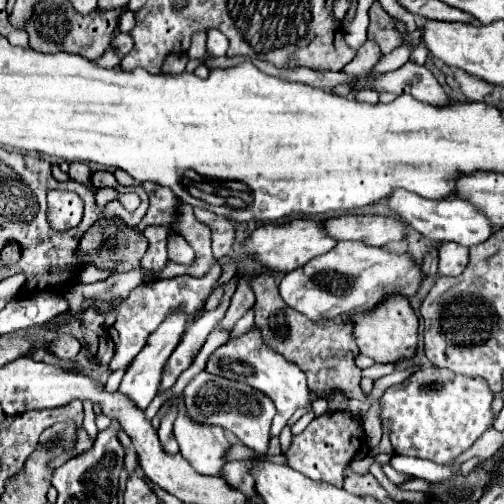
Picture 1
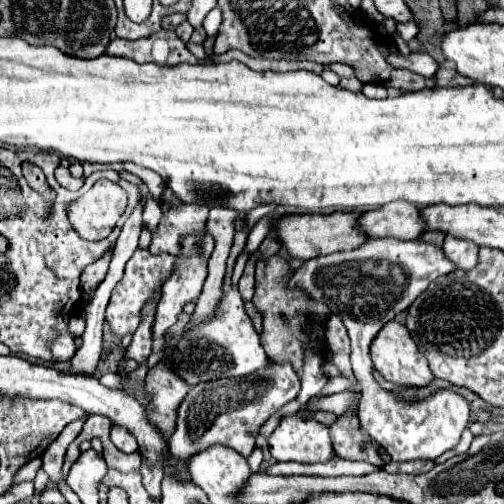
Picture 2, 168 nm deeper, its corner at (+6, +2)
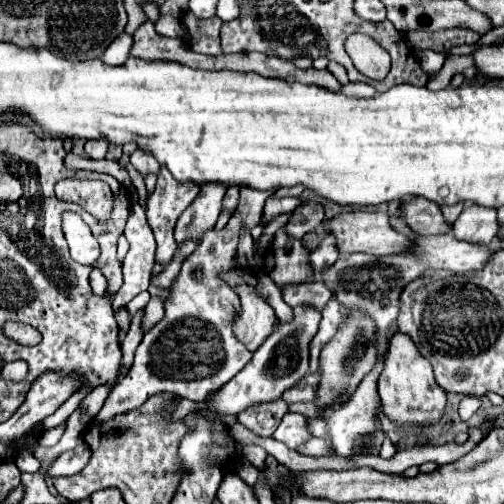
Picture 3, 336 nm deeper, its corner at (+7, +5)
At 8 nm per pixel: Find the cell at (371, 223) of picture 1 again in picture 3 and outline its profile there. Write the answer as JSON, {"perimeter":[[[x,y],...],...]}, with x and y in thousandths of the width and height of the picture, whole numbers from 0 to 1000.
{"perimeter":[[[819,391],[815,399],[800,403],[796,419],[800,435],[827,466],[879,466],[899,454],[899,446],[879,435],[871,407],[851,395]]]}

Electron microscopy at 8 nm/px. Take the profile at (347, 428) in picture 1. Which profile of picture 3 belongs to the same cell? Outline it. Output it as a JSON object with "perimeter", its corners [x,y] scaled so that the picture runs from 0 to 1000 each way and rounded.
{"perimeter":[[[565,819],[558,843],[542,859],[542,867],[558,879],[565,879],[573,891],[589,891],[597,879],[613,871],[609,847],[605,847],[605,827],[593,819]]]}

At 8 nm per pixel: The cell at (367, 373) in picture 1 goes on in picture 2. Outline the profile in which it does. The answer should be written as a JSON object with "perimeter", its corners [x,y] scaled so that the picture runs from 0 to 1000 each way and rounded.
{"perimeter":[[[671,746],[671,750],[651,750],[651,758],[647,758],[647,766],[639,770],[639,778],[635,778],[635,782],[663,782],[663,778],[679,778],[679,774],[687,774],[687,770],[690,770],[690,762],[694,762],[694,754],[690,754],[690,750],[679,750],[679,746]]]}

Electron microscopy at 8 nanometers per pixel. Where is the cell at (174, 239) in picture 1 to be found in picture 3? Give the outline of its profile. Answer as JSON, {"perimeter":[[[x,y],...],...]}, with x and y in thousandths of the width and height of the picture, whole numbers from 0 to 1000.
{"perimeter":[[[319,327],[308,379],[304,379],[292,397],[290,429],[304,458],[308,478],[312,478],[312,518],[323,530],[335,526],[335,518],[339,518],[347,494],[351,494],[347,470],[343,470],[347,442],[351,442],[359,419],[367,419],[367,411],[375,411],[375,403],[391,391],[391,383],[395,383],[395,367],[391,363],[383,363],[383,359],[351,359],[351,355],[343,355],[343,347],[335,347],[335,335],[327,327]]]}

